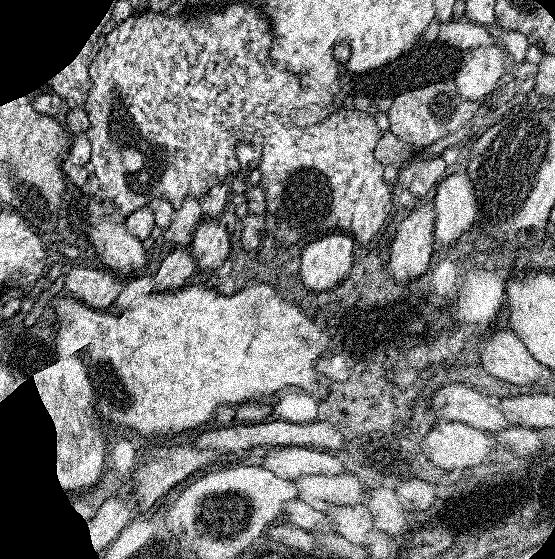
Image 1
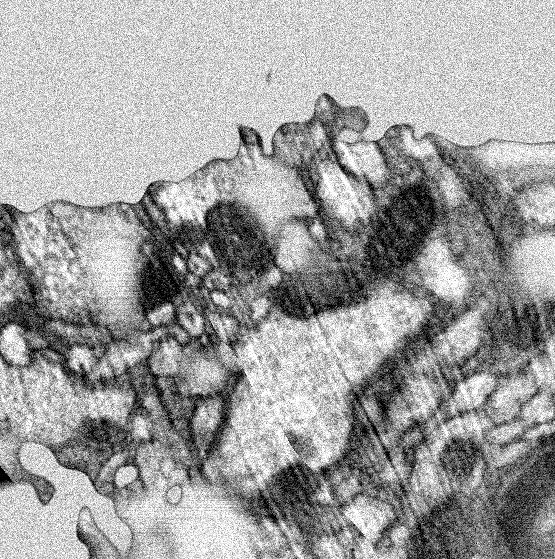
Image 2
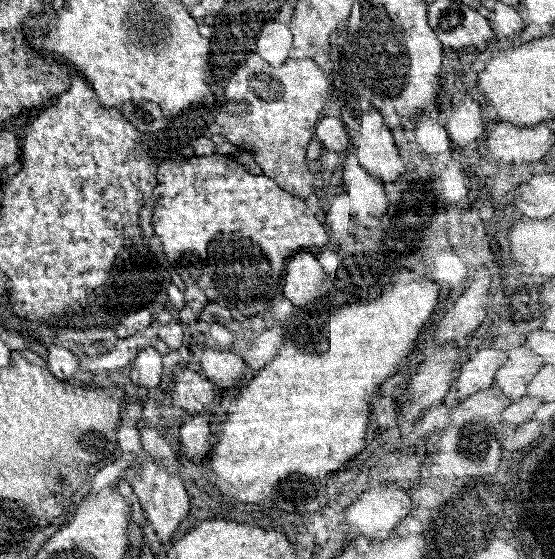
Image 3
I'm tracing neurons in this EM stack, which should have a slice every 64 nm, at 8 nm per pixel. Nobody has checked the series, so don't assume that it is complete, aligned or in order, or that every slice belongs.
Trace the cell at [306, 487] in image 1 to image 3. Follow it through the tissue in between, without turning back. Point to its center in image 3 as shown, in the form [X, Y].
[513, 381]

